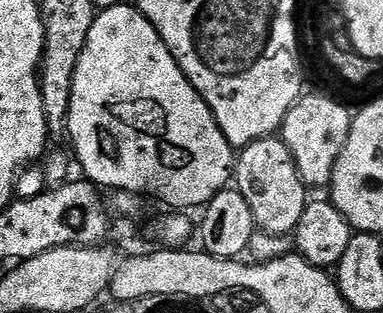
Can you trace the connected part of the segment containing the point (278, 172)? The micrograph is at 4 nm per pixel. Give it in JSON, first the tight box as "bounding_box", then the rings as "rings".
{"bounding_box":[234,135,310,236],"rings":[[[276,135],[258,139],[239,150],[234,161],[234,187],[250,203],[257,230],[270,236],[295,234],[298,219],[302,219],[302,211],[310,200],[309,190],[298,175],[294,155],[290,155],[286,143]]]}

